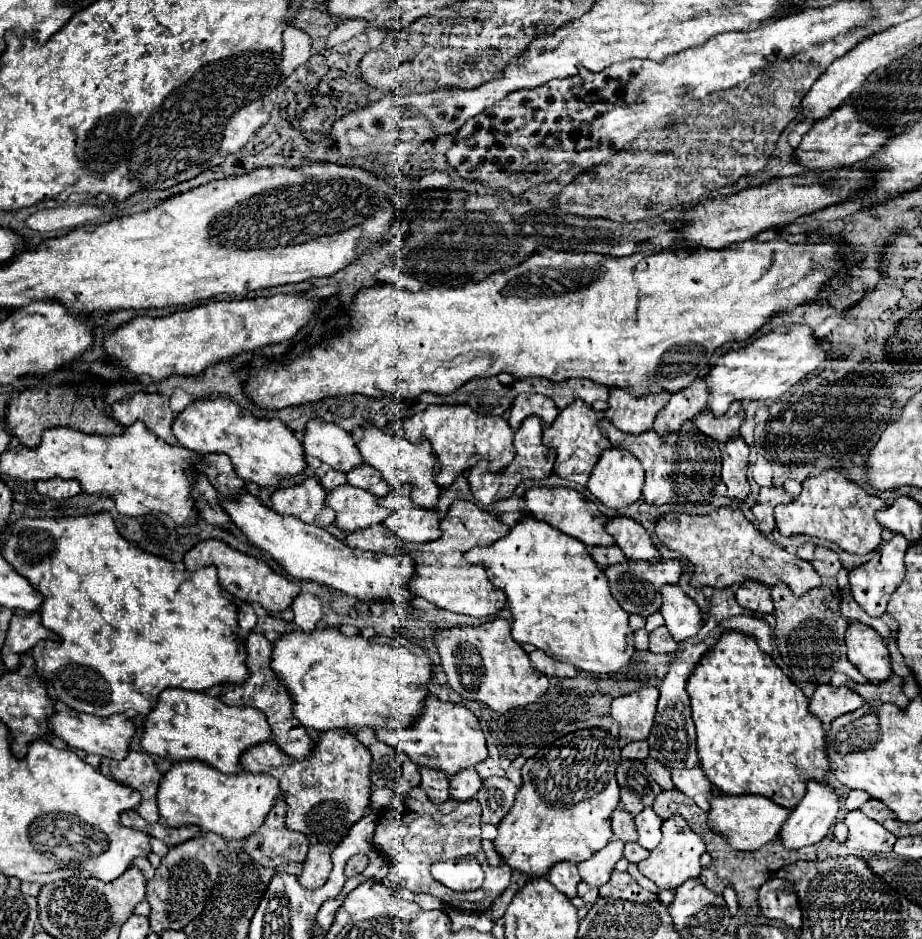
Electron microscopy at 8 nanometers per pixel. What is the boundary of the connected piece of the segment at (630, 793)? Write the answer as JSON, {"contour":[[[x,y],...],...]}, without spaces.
{"contour":[[[625,760],[617,768],[617,782],[621,788],[621,802],[627,812],[639,814],[651,806],[661,792],[661,786],[651,778],[641,760]]]}

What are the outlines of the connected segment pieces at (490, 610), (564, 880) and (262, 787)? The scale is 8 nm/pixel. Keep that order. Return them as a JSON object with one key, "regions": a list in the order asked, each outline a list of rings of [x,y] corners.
{"regions":[[[[455,500],[447,512],[447,516],[441,520],[441,532],[443,536],[433,542],[423,544],[405,544],[387,530],[385,524],[375,524],[365,530],[345,532],[345,544],[361,550],[371,552],[391,552],[391,554],[409,554],[415,560],[415,574],[409,582],[409,588],[413,594],[429,600],[437,608],[445,608],[449,612],[467,614],[473,618],[489,618],[497,610],[501,610],[507,602],[503,590],[497,590],[485,570],[479,564],[469,564],[463,554],[475,546],[489,546],[489,542],[499,540],[503,534],[507,534],[509,526],[495,520],[493,514],[481,510],[475,502],[469,500]]],[[[557,862],[555,866],[551,866],[551,870],[547,874],[547,880],[559,892],[563,892],[565,896],[573,898],[573,896],[577,896],[577,884],[579,884],[581,876],[579,876],[575,864],[571,864],[571,862]]],[[[201,760],[175,762],[163,774],[157,790],[157,806],[161,818],[169,826],[197,824],[203,832],[215,832],[227,840],[247,838],[265,820],[279,796],[279,782],[263,772],[223,774]]]]}

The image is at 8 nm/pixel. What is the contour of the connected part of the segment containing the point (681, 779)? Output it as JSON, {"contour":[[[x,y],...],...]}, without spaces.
{"contour":[[[701,766],[677,768],[677,770],[671,770],[671,774],[673,774],[675,788],[679,788],[683,794],[687,794],[701,810],[705,810],[705,812],[711,810],[709,802],[713,798],[713,786],[707,780]]]}

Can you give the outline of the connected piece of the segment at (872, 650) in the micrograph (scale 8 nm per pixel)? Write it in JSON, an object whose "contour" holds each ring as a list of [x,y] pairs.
{"contour":[[[849,622],[845,630],[847,656],[869,682],[879,684],[891,676],[889,650],[883,638],[867,624]]]}

